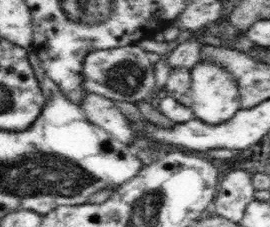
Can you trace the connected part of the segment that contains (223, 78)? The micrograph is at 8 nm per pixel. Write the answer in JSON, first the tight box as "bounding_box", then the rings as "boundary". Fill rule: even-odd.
{"bounding_box":[190,60,241,125],"boundary":[[[199,60],[190,71],[195,119],[207,125],[221,125],[233,119],[241,105],[238,84],[229,71],[215,62]]]}

